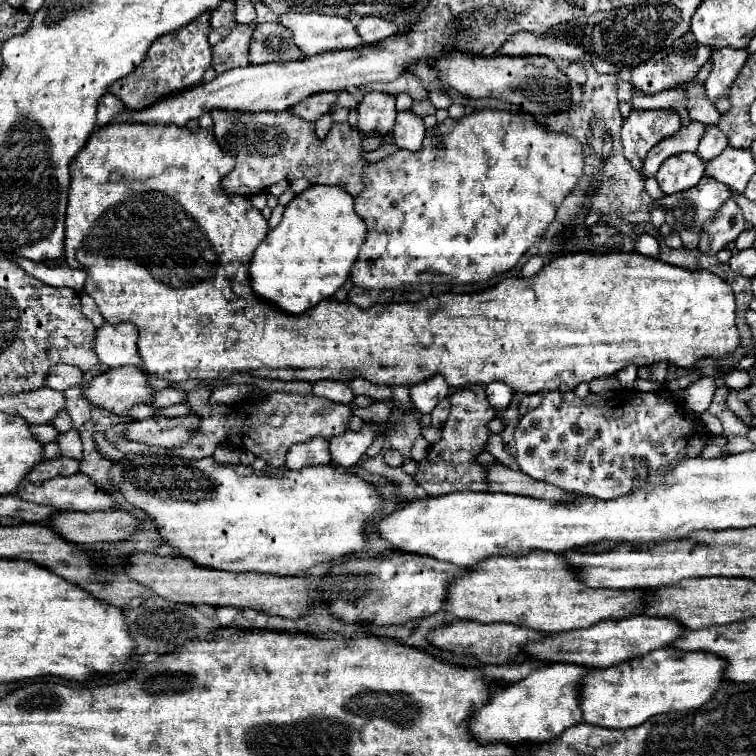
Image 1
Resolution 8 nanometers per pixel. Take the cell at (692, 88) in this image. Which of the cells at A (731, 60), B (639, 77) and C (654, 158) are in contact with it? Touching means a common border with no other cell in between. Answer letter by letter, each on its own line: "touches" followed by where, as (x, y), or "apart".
A: touches (707, 94)
B: touches (686, 81)
C: touches (700, 122)

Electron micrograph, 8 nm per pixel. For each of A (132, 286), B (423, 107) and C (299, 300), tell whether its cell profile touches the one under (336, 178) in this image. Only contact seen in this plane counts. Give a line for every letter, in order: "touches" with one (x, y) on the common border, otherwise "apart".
A: touches (230, 171)
B: apart
C: touches (335, 185)

